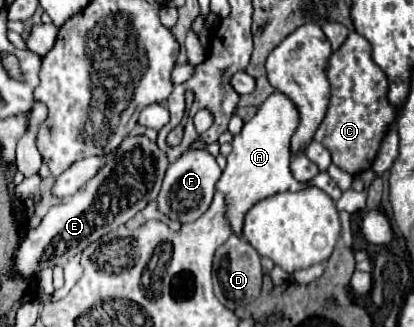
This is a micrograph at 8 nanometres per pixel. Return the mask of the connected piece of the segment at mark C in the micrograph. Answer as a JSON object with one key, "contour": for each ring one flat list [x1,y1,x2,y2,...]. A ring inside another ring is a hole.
{"contour":[[350,33,340,49,328,57,326,77,330,83,330,103,324,121,314,133,314,141,322,143,330,151,332,163,352,177,372,167,388,125,398,117,398,109,386,101,388,79,384,71,372,63,370,53,372,49,368,39,358,33]]}

